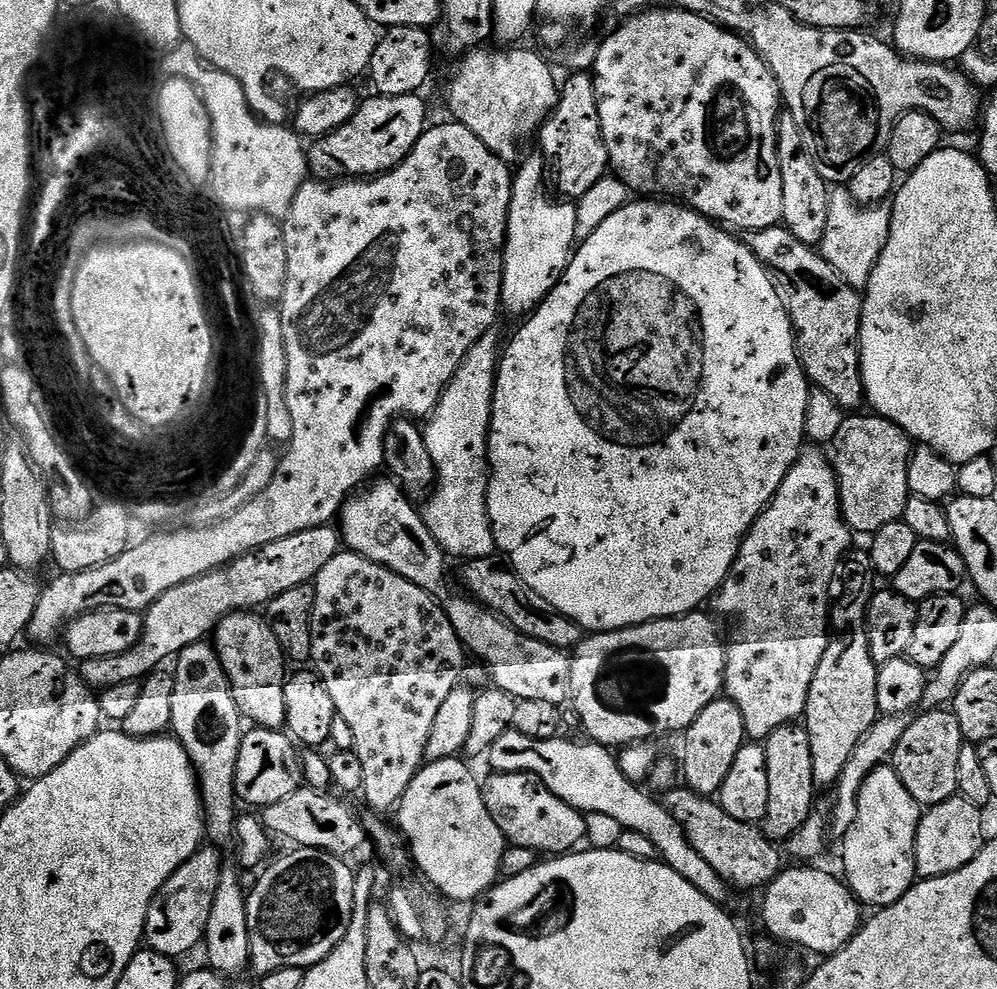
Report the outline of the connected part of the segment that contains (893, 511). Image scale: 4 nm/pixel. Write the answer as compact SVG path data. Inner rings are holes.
M867 414L845 415L837 436L830 443L830 459L836 472L836 481L840 487L840 509L853 533L871 534L882 530L882 526L890 526L890 522L898 522L904 518L906 502L910 495L910 458L914 451L913 441L894 422L885 416Z

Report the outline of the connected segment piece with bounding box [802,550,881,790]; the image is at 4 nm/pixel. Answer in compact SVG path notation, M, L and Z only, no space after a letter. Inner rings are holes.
M849 551L841 560L828 587L830 635L826 654L822 654L814 682L810 682L810 694L806 698L802 717L802 726L810 738L814 782L820 790L831 789L840 781L842 770L846 770L846 762L850 762L858 742L862 742L881 715L878 706L878 665L868 645L868 607L878 580L867 551L856 551Z

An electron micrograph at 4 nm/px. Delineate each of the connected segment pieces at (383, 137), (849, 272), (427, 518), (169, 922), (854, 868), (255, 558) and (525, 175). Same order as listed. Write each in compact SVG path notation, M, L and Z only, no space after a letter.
M372 94L341 128L319 137L307 149L308 166L313 177L325 182L341 178L371 178L398 167L410 154L420 135L426 131L428 108L423 95L381 96Z
M836 190L830 198L830 218L826 218L826 234L818 245L826 262L852 288L863 290L890 238L892 209L888 206L861 206L847 190Z
M499 331L485 334L466 354L458 366L448 388L440 396L438 406L423 425L426 450L434 458L436 467L436 486L423 505L422 515L430 534L434 534L449 557L461 556L461 561L483 560L497 551L496 539L492 537L492 523L488 517L488 426L492 423L492 395L496 389L496 370L502 355Z
M202 846L185 864L158 890L156 897L150 902L150 910L146 914L144 940L147 947L164 956L181 958L197 943L204 939L204 931L210 922L210 910L214 906L214 894L220 885L220 875L226 866L220 861L221 849L215 846Z
M891 763L879 764L862 782L862 790L856 799L858 814L847 832L844 840L843 879L852 890L853 896L861 905L873 904L873 909L888 908L902 894L906 894L916 875L916 835L922 815L922 806L902 786L896 769Z
M323 524L322 526L314 526L310 530L302 530L302 534L290 534L290 538L278 538L278 542L270 542L266 546L257 548L254 552L247 552L245 556L223 564L221 568L202 574L190 582L182 582L178 586L166 590L166 594L159 596L148 607L147 612L143 613L144 629L135 646L122 654L110 654L106 658L90 658L79 661L78 675L93 690L120 686L122 682L130 682L131 680L143 681L144 677L157 671L163 665L160 664L163 660L171 661L182 650L186 650L186 646L201 643L207 637L204 635L207 632L209 635L220 620L232 612L263 609L271 600L278 598L278 594L286 594L286 590L294 590L294 586L312 584L318 570L322 570L322 566L326 566L326 562L330 562L330 558L334 558L341 551L341 533L332 524Z
M535 155L524 165L521 163L512 178L512 197L504 243L504 285L500 295L500 303L505 313L528 314L543 302L564 275L578 244L575 203L561 202L550 195L546 187L543 155Z

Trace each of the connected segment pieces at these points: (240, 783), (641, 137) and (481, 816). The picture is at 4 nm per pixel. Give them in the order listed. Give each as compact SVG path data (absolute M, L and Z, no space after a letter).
M252 726L244 733L238 750L238 766L234 786L241 805L249 804L252 810L262 810L282 798L294 794L304 784L304 766L301 753L287 731Z
M649 8L647 12L627 17L621 24L624 25L617 32L612 32L599 41L600 49L592 78L598 98L602 138L606 142L611 171L619 176L622 182L626 182L629 193L639 194L644 198L671 198L729 229L741 228L741 233L747 234L777 227L782 221L782 170L778 170L776 125L780 123L782 97L778 82L763 58L745 37L728 31L715 20L708 20L705 16L681 8Z
M453 758L425 763L402 794L394 820L408 840L411 863L420 867L425 881L449 901L476 902L501 879L499 866L506 841L498 822L486 810L481 781L463 762Z

